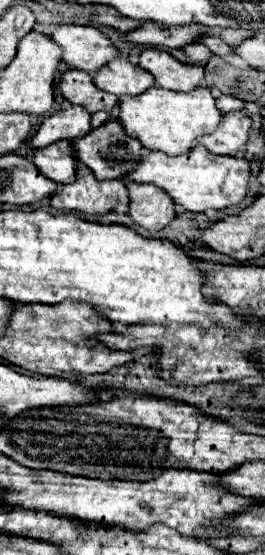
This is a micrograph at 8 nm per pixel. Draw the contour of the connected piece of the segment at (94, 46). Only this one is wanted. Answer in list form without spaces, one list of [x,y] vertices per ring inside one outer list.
[[[58,26],[50,38],[62,48],[62,62],[70,68],[96,74],[108,60],[118,56],[114,44],[94,26]]]

